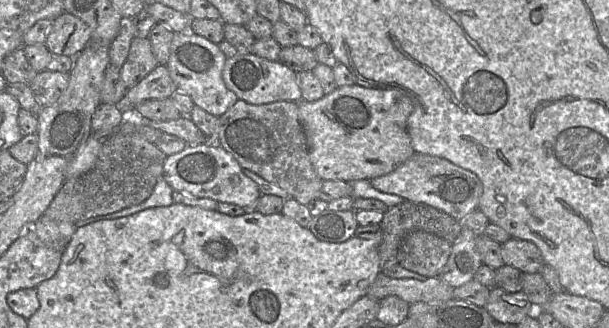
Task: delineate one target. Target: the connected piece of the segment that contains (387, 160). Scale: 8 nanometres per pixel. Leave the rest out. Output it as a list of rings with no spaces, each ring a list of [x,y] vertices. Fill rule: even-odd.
[[[356,83],[337,86],[331,93],[325,94],[316,101],[299,101],[298,109],[310,161],[322,180],[353,182],[367,179],[370,181],[390,173],[415,153],[407,131],[407,120],[414,109],[414,102],[412,97],[401,88],[371,89]]]

